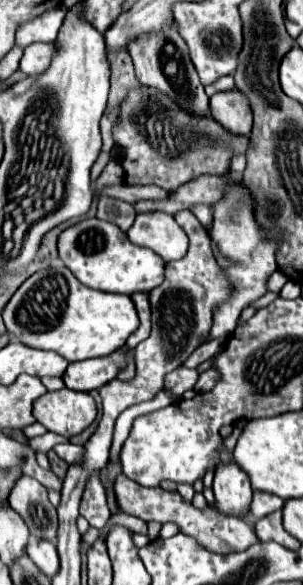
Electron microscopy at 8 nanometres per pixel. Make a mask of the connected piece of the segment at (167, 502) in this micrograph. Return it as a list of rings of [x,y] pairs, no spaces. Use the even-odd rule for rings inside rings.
[[[118,475],[114,481],[114,493],[116,493],[116,501],[124,513],[140,517],[146,523],[150,523],[150,521],[158,521],[162,525],[176,523],[180,533],[196,539],[200,547],[204,547],[212,553],[226,555],[232,551],[244,551],[246,547],[258,543],[254,529],[250,529],[242,519],[222,515],[212,505],[208,505],[206,509],[196,509],[190,501],[182,499],[182,495],[178,491],[164,491],[160,487],[142,487],[142,485],[134,483],[132,479],[128,479],[126,475]]]

